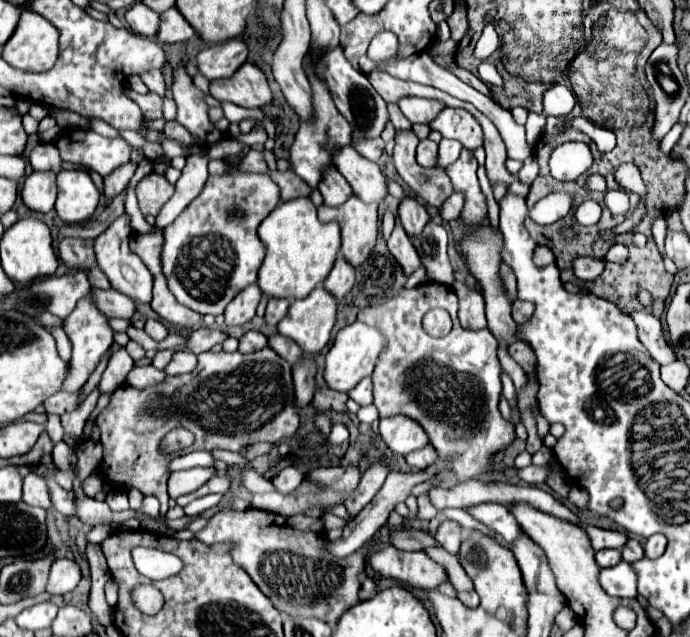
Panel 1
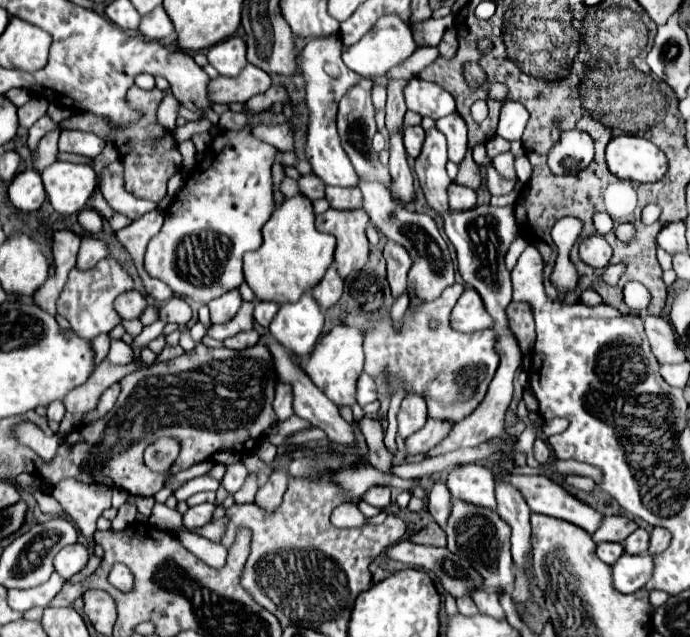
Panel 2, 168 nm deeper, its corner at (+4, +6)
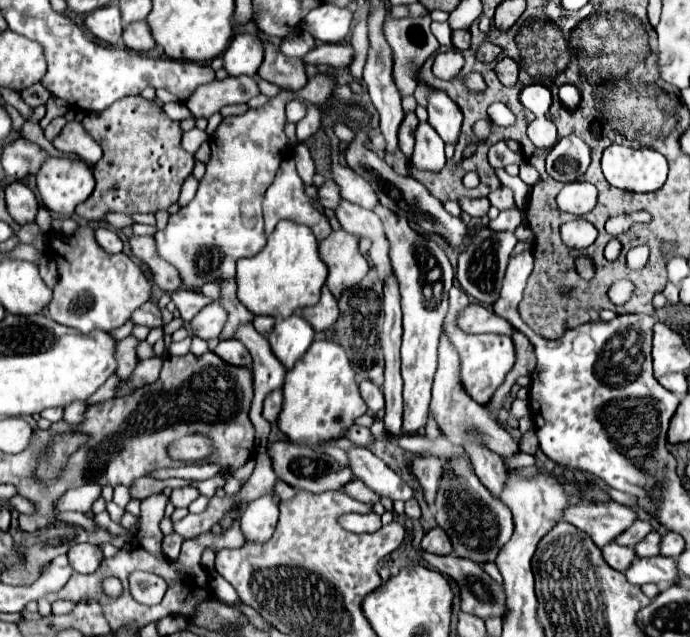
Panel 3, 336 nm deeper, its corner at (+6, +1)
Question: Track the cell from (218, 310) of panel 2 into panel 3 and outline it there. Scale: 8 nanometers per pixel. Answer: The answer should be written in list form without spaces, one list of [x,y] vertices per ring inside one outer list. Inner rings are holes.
[[[211,302],[195,316],[195,320],[191,320],[191,328],[193,328],[195,336],[209,340],[209,338],[219,336],[225,322],[227,322],[227,310],[223,308],[223,304]]]

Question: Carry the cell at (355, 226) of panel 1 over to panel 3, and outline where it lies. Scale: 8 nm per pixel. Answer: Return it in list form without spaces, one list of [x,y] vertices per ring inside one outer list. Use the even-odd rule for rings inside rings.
[[[333,230],[323,238],[319,242],[319,254],[329,268],[327,286],[335,298],[339,298],[345,288],[359,284],[369,272],[367,258],[359,252],[359,236],[347,230]]]

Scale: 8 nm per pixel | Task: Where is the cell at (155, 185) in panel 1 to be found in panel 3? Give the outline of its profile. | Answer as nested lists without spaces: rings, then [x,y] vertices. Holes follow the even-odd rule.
[[[125,96],[111,104],[103,112],[91,112],[83,118],[83,128],[87,128],[87,134],[103,148],[103,158],[95,164],[93,174],[97,180],[95,192],[89,196],[87,202],[79,204],[75,210],[79,218],[83,220],[101,220],[107,212],[123,212],[123,214],[135,214],[135,212],[151,212],[167,210],[177,198],[181,184],[185,178],[193,172],[193,156],[187,156],[181,148],[181,128],[179,122],[173,122],[165,116],[161,106],[153,100],[145,100],[143,96]]]

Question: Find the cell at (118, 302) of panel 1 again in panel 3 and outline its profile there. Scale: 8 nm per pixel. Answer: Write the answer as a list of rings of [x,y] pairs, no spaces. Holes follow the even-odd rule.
[[[145,302],[131,314],[131,322],[149,326],[149,328],[157,328],[157,326],[161,326],[161,312],[153,302]]]

